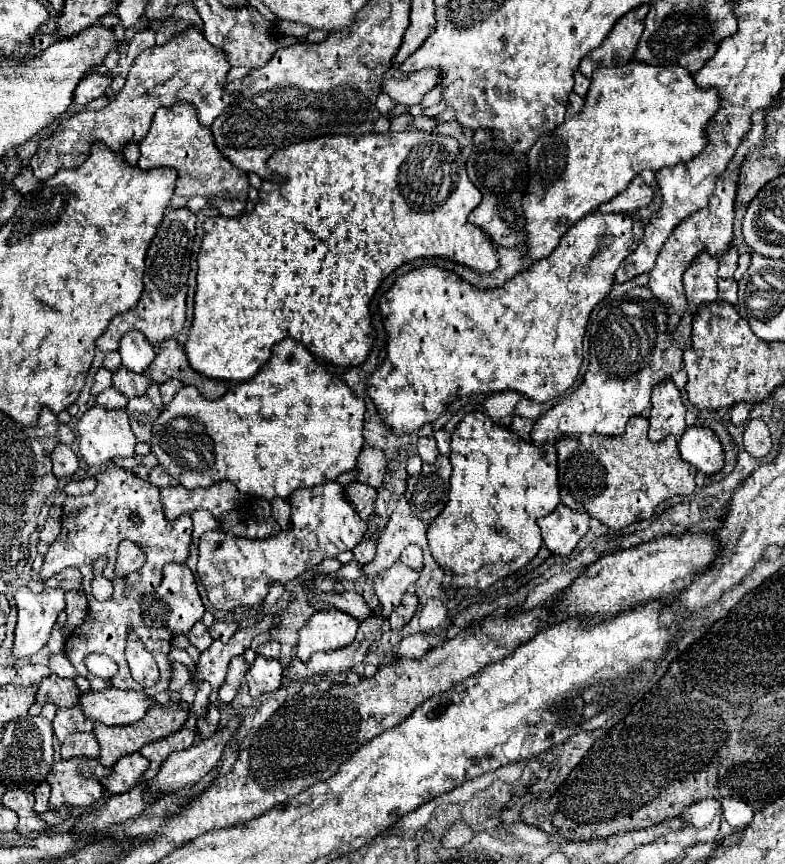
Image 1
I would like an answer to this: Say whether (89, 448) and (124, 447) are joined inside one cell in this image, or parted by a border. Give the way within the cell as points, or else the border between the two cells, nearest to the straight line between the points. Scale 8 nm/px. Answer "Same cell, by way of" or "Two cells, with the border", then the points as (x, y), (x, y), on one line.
Same cell, by way of (84, 440), (91, 435), (121, 442)

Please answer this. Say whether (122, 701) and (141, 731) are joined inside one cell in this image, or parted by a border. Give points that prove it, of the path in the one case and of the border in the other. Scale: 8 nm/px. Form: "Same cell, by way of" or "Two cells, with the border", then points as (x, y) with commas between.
Two cells, with the border (95, 722), (103, 722), (112, 726), (135, 724), (142, 720), (152, 706), (157, 706), (157, 704)

